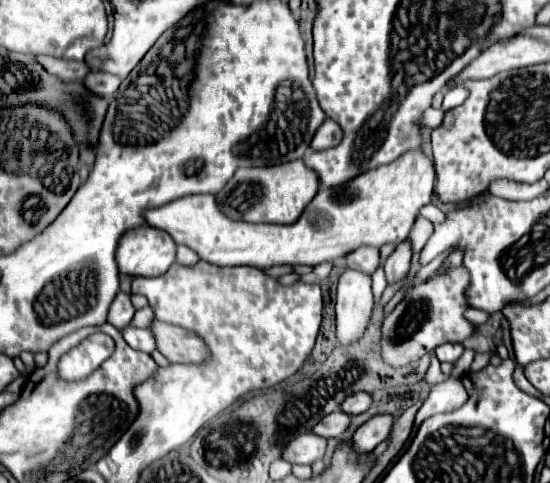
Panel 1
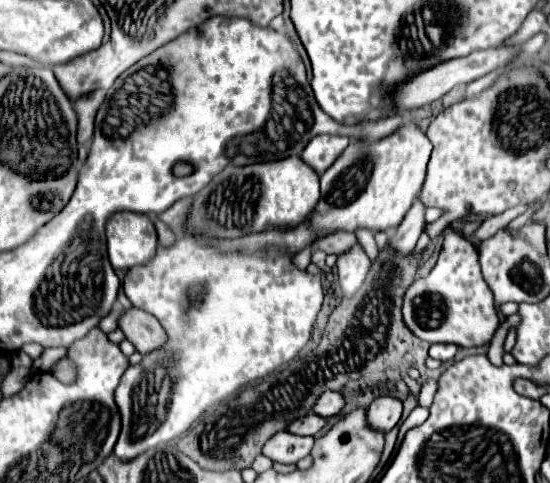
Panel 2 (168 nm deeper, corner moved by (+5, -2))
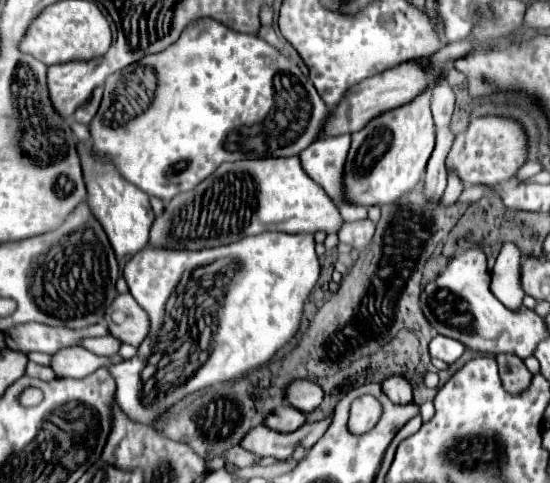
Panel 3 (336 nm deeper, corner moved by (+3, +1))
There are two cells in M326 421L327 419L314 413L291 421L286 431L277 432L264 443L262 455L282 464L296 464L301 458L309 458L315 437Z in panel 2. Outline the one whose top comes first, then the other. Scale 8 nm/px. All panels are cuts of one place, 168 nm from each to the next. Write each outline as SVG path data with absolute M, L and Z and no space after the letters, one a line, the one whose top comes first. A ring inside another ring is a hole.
M314 413L300 417L288 424L286 431L300 436L317 437L319 431L325 426L327 419Z
M280 431L264 443L261 453L274 462L296 464L301 458L309 458L314 444L315 437Z

